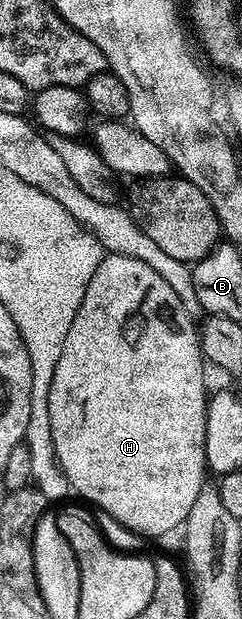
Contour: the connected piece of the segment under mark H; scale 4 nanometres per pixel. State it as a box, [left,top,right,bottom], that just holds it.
[47,253,207,538]

